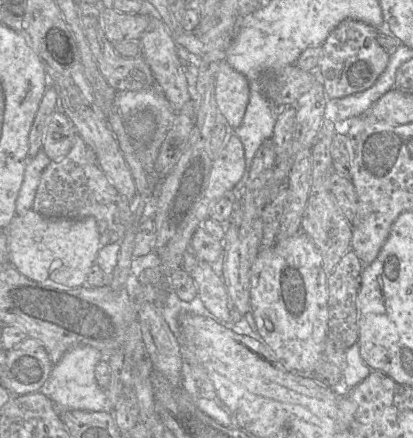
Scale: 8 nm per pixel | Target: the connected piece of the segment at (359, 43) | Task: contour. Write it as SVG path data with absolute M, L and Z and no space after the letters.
M357 20L342 21L322 44L322 57L318 63L316 74L322 83L327 99L336 101L346 96L363 92L369 89L383 73L390 56L377 42L379 31L377 28Z

